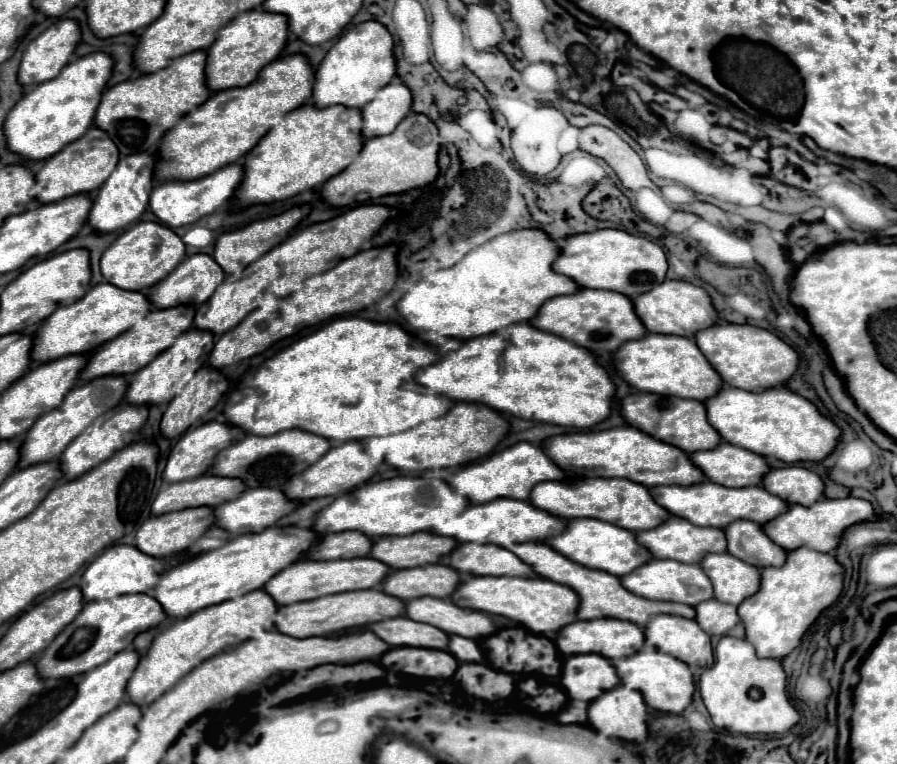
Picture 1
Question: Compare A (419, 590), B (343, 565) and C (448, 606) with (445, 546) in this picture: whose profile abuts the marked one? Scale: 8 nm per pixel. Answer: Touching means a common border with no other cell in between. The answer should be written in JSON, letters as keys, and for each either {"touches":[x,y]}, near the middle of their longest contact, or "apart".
{"A":{"touches":[418,566]},"B":{"touches":[380,561]},"C":"apart"}

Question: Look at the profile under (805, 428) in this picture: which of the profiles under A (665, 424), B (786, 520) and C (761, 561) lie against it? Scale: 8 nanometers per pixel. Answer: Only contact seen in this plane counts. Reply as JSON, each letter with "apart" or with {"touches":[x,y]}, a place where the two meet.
{"A":{"touches":[710,422]},"B":"apart","C":"apart"}

